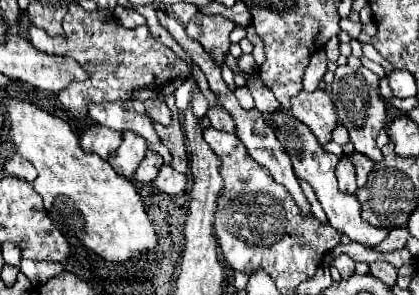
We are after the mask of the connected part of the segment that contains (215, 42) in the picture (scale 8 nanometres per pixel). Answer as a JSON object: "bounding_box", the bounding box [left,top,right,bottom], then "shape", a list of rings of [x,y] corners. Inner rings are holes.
{"bounding_box":[187,16,235,64],"shape":[[[195,16],[187,24],[189,38],[201,42],[201,46],[223,64],[225,54],[229,52],[229,32],[235,28],[235,22],[225,16]]]}

